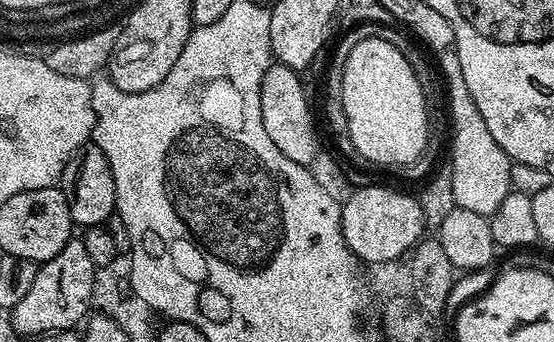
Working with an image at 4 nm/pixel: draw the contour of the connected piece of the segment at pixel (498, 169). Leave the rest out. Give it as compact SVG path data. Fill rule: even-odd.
M448 49L438 56L439 67L447 78L447 87L451 90L451 160L453 197L455 206L470 209L472 213L481 213L490 217L505 201L505 197L513 190L511 170L513 160L507 156L493 141L493 133L485 125L485 117L481 117L481 109L477 109L477 101L471 99L469 89L465 85L465 77L461 77L461 65L454 50Z

